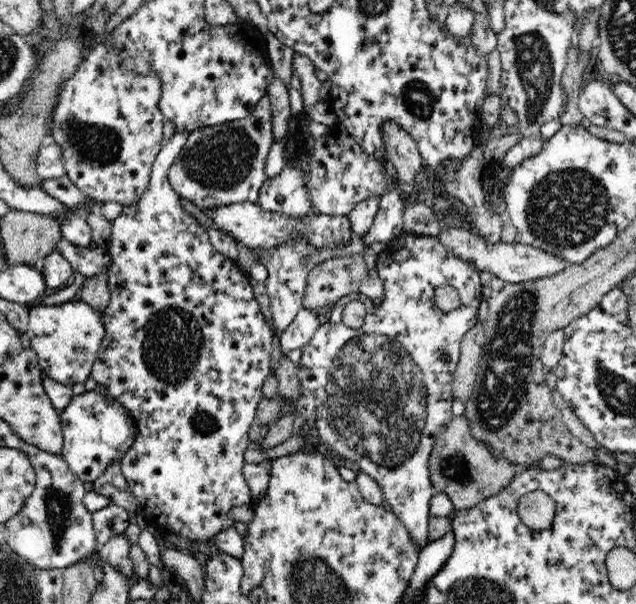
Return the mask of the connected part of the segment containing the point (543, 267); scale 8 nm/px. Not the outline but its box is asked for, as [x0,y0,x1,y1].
[438,226,572,284]

